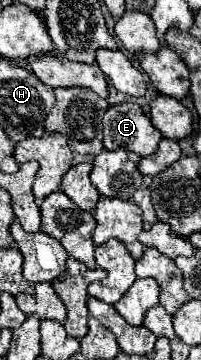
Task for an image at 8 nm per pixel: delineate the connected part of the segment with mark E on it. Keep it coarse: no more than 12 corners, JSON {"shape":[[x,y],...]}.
{"shape":[[136,102],[106,110],[106,150],[150,156],[162,136]]}

